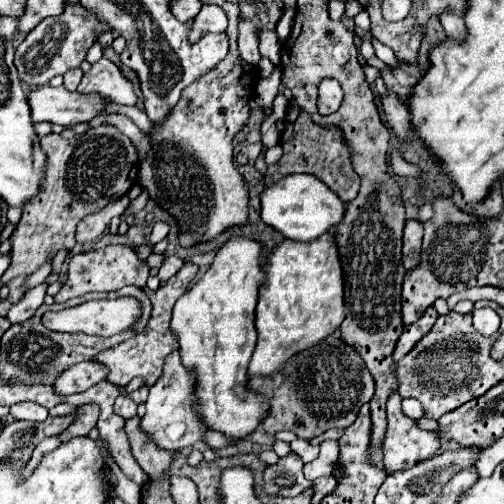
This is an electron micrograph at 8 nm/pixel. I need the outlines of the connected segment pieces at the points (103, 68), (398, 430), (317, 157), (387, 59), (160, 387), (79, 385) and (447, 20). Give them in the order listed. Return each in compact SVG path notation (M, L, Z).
M106 57L96 61L90 67L90 71L84 73L76 91L78 93L98 93L104 101L110 101L110 103L136 105L136 93L134 93L132 83L124 79L120 69Z
M390 395L388 399L388 429L384 437L384 469L388 473L408 469L420 461L432 459L440 449L438 435L422 431L416 419L402 413L400 395Z
M290 101L288 105L288 115L284 121L284 131L282 131L282 159L274 165L270 165L266 169L264 175L264 183L272 185L276 183L276 179L282 179L286 175L292 173L312 173L316 175L322 183L326 183L344 203L350 203L360 189L360 179L352 169L352 161L350 161L350 151L348 147L344 147L342 135L338 127L318 127L316 123L312 123L310 115L300 111L300 107L296 107L296 101Z
M372 43L372 47L374 47L374 53L376 53L376 57L380 59L380 61L384 61L386 65L388 63L398 63L398 59L396 59L396 55L388 49L388 47L384 47L382 43Z
M174 351L166 359L164 375L162 379L150 387L150 395L146 401L146 415L140 419L140 429L150 437L150 441L158 449L170 449L170 451L180 451L182 447L194 445L204 437L208 429L204 429L204 423L200 423L198 415L192 411L192 373L184 371L180 367L180 355Z
M84 361L84 363L76 363L68 369L64 369L56 381L54 381L54 393L56 395L74 395L74 393L82 393L88 387L100 383L106 379L106 367L96 363L96 361Z
M444 13L444 15L440 15L440 23L442 23L448 37L464 37L466 27L464 27L464 19L460 15Z

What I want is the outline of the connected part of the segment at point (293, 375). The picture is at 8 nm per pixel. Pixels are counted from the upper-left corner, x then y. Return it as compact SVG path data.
M328 335L316 347L294 355L270 377L252 377L250 387L270 399L270 411L262 421L266 433L292 431L300 439L314 439L334 427L350 427L360 407L374 395L374 379L362 357L338 335Z

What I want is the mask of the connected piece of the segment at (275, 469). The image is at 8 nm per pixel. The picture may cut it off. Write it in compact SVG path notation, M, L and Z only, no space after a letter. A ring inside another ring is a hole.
M296 453L280 459L278 465L268 465L264 471L264 493L280 497L296 497L312 483L304 479L302 459Z

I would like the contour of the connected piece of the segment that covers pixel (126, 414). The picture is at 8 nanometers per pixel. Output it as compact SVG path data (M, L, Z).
M118 397L116 399L116 403L114 403L114 411L120 415L120 417L124 417L124 419L130 419L130 417L134 417L136 415L136 403L134 401L130 401L128 397Z

